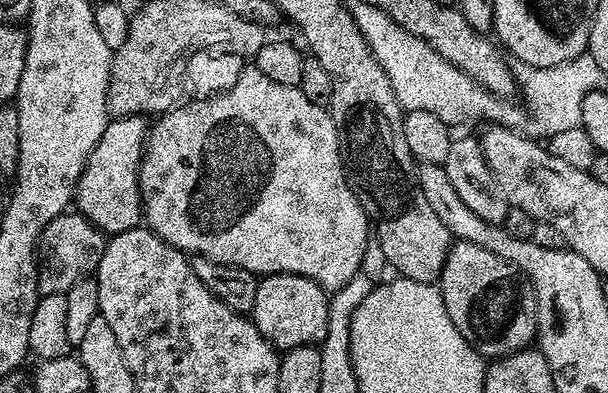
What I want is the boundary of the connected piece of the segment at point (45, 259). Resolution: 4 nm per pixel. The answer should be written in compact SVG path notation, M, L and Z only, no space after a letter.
M67 211L56 215L52 223L48 223L42 232L42 238L38 240L37 256L40 258L38 266L38 291L41 296L67 293L77 281L87 280L91 275L97 274L100 255L104 255L104 247L107 238L102 230L97 229L84 214L77 211Z

